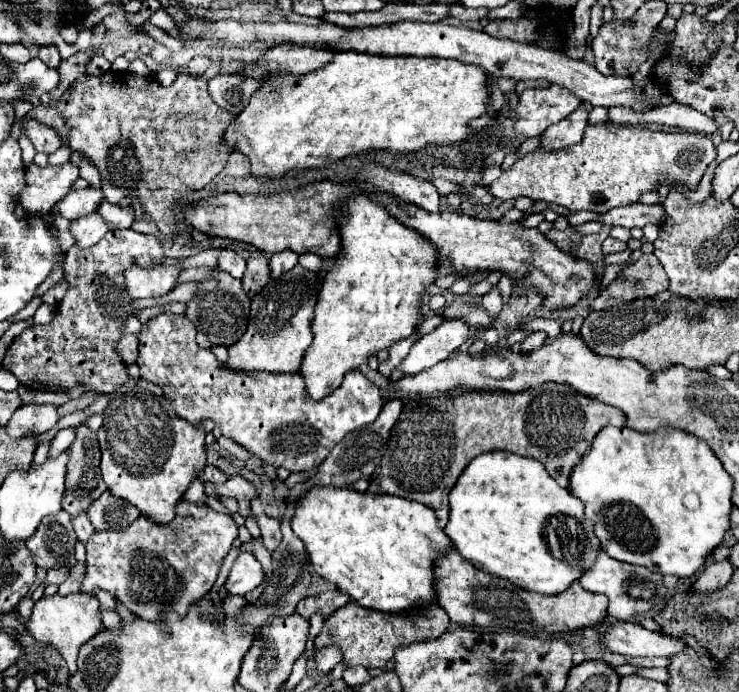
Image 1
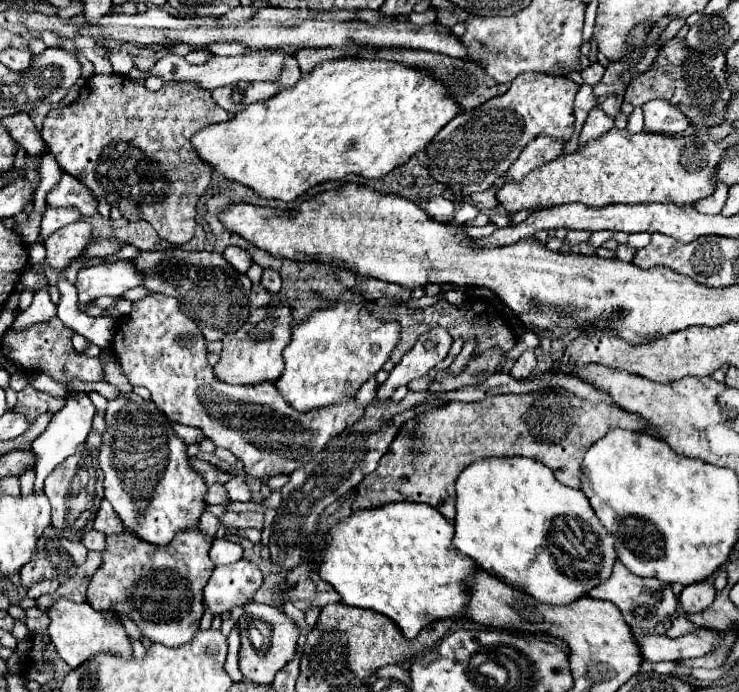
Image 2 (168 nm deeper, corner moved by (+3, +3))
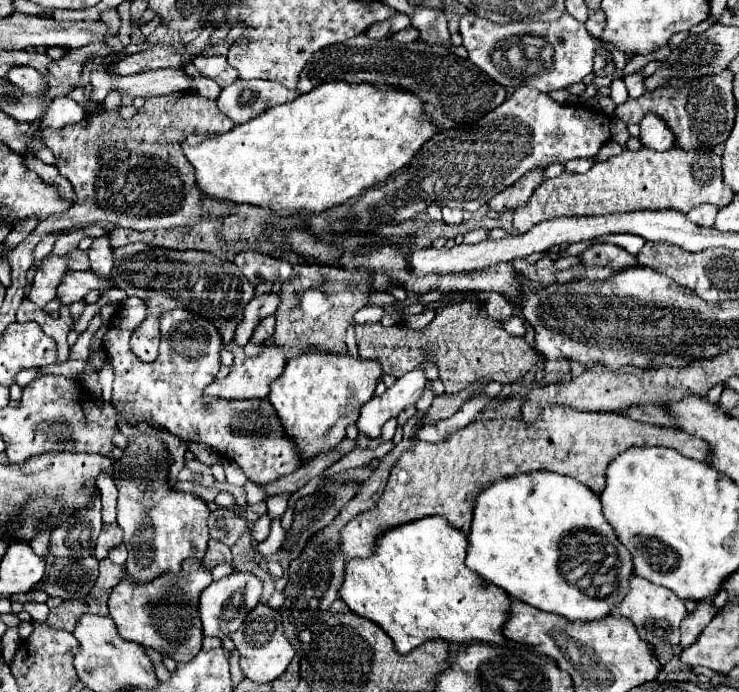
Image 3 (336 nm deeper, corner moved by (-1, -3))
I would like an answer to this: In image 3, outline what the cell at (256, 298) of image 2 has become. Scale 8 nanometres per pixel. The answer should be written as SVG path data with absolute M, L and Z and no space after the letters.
M269 315L263 321L259 321L259 325L255 327L253 337L251 337L251 343L263 343L263 341L271 339L273 331L275 331L275 315Z

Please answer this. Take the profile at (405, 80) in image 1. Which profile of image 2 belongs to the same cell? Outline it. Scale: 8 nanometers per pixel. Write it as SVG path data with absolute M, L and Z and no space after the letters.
M335 59L303 75L297 87L281 89L273 99L249 105L227 123L199 129L191 137L191 145L199 159L225 179L241 183L265 199L293 201L319 183L343 181L347 175L361 175L365 179L385 177L395 167L407 163L411 155L423 151L433 135L457 113L457 105L453 99L445 99L445 91L437 87L437 81L413 71L413 67L367 59Z

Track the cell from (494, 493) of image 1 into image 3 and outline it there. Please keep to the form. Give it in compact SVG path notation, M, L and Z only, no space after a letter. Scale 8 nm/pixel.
M521 473L485 487L475 499L467 541L465 565L469 569L479 573L485 581L501 587L507 595L571 621L593 621L609 615L629 591L629 575L633 573L631 553L621 545L613 527L603 517L599 497L589 487L559 473Z

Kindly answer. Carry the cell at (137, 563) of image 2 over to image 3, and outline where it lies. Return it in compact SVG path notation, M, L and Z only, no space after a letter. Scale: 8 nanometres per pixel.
M195 557L183 561L179 573L161 573L149 583L137 583L131 575L125 575L125 579L109 593L109 617L115 621L123 639L135 641L143 647L153 647L175 661L191 661L201 651L203 639L199 595L207 585L211 585L211 581L211 571Z

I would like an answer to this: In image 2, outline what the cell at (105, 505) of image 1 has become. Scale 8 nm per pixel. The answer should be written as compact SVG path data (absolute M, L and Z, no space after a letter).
M107 499L101 501L101 507L99 507L99 511L97 511L93 529L95 529L95 531L101 531L101 533L105 533L105 535L123 533L121 519L117 519L117 513L113 511L113 507L111 507L111 503L109 503Z

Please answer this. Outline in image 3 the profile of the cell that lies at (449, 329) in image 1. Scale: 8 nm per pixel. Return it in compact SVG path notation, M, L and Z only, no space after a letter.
M429 353L413 371L399 377L393 387L389 387L381 397L373 397L361 409L357 419L357 427L361 433L377 439L381 435L381 427L387 419L397 417L405 407L415 405L425 389L425 365L435 365L435 357Z

